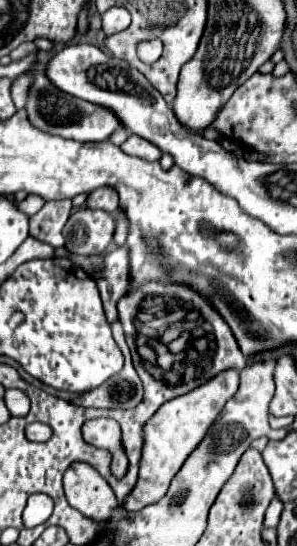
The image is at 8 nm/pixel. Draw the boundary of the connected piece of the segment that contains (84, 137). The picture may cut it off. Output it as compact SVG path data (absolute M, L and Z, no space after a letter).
M34 63L34 67L30 67L36 71L36 79L30 89L28 103L26 103L26 111L28 111L32 125L36 125L38 129L42 129L50 135L60 135L64 139L76 139L82 143L108 141L116 129L124 129L122 121L118 121L118 117L110 109L94 105L94 103L86 103L82 99L70 97L68 93L54 89L54 85L50 85L50 81L46 81L44 67L46 67L44 63Z

